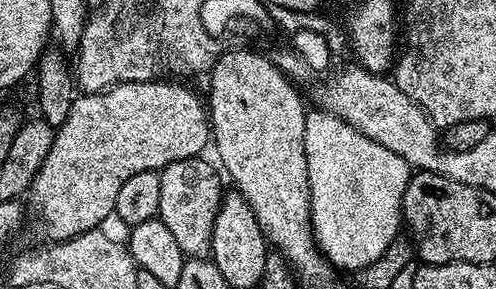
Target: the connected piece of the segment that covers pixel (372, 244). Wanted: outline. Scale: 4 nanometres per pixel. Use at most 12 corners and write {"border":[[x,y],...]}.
{"border":[[307,111],[310,221],[337,269],[399,239],[412,169]]}

